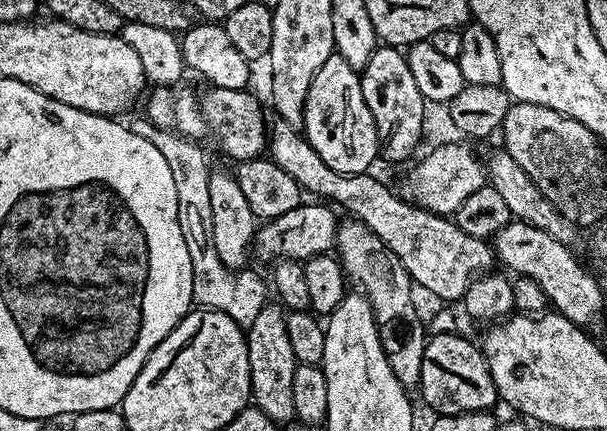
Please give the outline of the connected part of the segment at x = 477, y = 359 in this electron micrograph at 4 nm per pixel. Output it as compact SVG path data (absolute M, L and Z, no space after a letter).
M435 332L427 338L427 347L421 360L421 380L417 387L418 393L423 393L423 402L436 415L464 414L478 410L490 411L491 405L497 402L493 376L489 372L489 364L485 360L482 349L475 346L467 338L462 338L459 332Z

